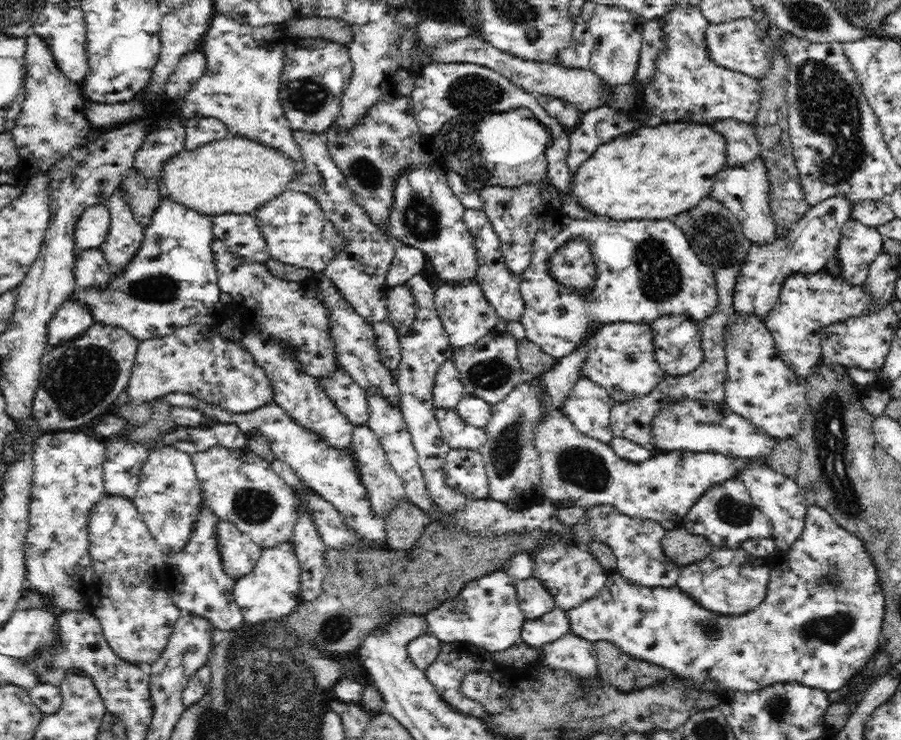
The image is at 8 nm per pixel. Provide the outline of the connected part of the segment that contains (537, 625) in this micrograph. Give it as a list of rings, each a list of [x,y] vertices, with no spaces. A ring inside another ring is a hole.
[[[556,607],[552,612],[543,614],[538,620],[526,619],[521,639],[532,647],[540,648],[568,633],[573,634],[570,632],[567,614],[563,609]]]

